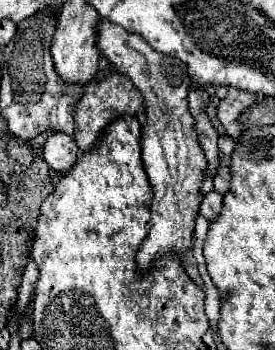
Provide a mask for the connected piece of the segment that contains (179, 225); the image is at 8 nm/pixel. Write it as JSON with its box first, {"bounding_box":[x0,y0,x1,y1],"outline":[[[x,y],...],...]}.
{"bounding_box":[97,20,207,270],"outline":[[[101,20],[97,30],[97,46],[101,54],[109,58],[109,62],[115,64],[121,74],[129,76],[145,96],[147,124],[143,126],[141,156],[155,198],[151,204],[151,230],[137,252],[137,266],[139,270],[149,270],[157,254],[167,250],[181,254],[191,246],[195,216],[201,204],[199,188],[207,160],[195,130],[195,118],[187,106],[191,76],[187,74],[187,66],[183,62],[151,50],[141,36],[131,34],[113,22]]]}

